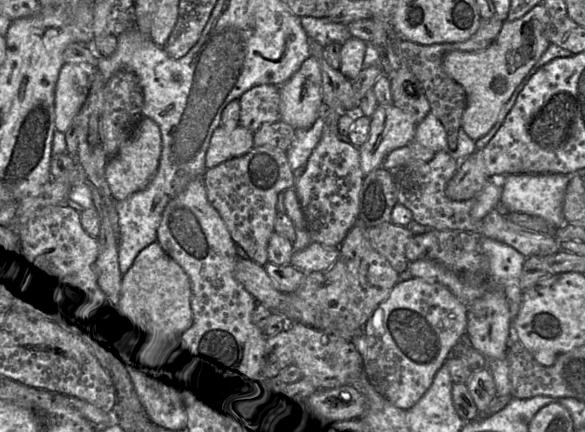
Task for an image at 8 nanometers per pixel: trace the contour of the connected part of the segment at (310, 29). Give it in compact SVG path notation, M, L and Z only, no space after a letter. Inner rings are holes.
M303 16L300 18L301 25L309 40L318 43L323 47L326 47L333 42L343 44L352 36L348 30L347 24L333 22L326 17L315 18Z

